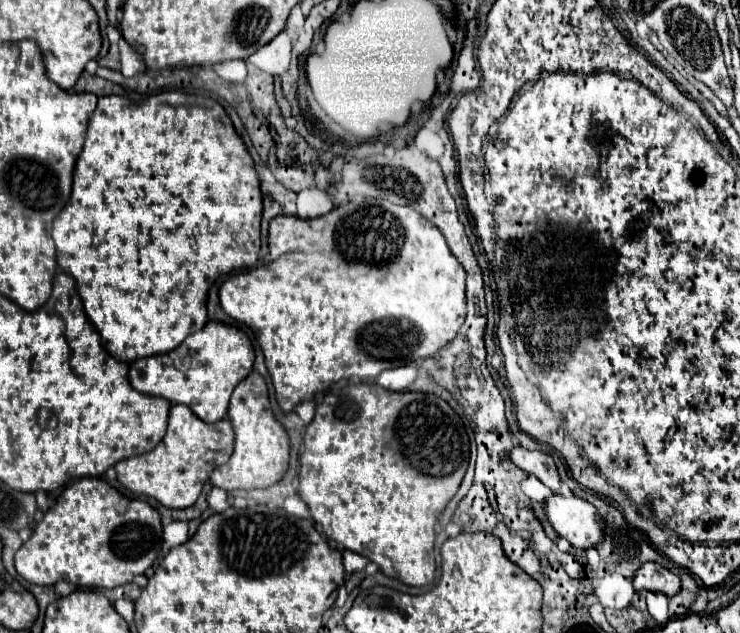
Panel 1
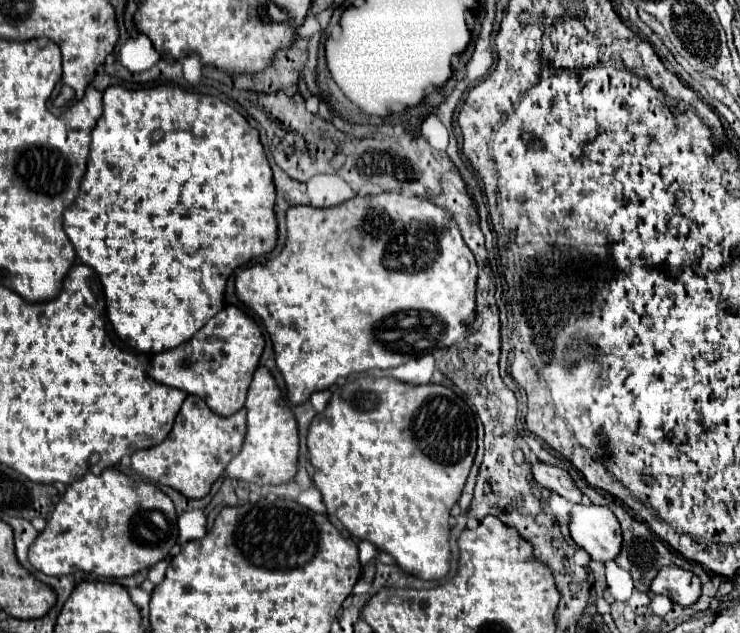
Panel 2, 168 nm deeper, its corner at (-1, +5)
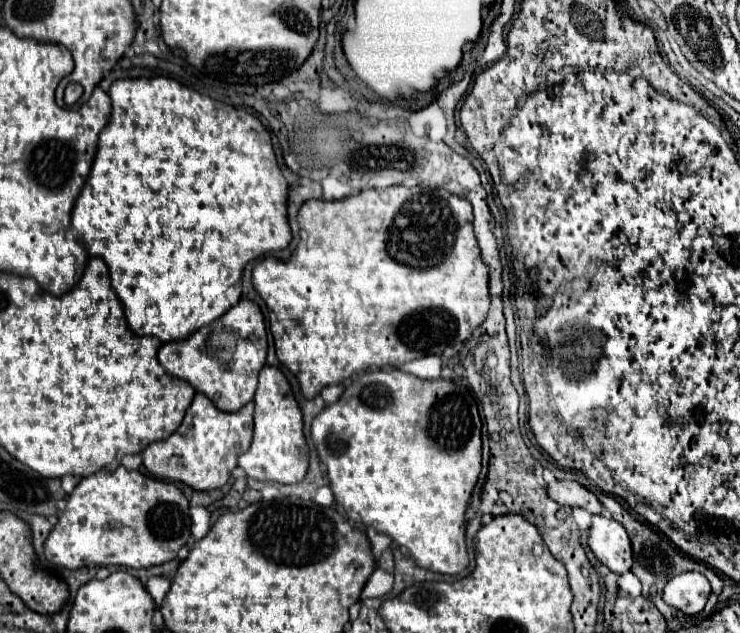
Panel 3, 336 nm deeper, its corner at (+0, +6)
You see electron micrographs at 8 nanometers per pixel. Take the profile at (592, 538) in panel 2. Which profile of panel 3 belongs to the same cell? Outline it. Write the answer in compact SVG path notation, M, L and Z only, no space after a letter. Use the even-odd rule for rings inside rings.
M593 514L587 544L597 556L597 560L615 574L629 570L633 564L629 536L625 528L613 518Z

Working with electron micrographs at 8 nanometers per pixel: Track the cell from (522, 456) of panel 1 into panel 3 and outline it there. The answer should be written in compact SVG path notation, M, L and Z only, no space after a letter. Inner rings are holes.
M553 480L547 484L549 496L563 506L579 506L591 514L601 512L601 502L575 480Z

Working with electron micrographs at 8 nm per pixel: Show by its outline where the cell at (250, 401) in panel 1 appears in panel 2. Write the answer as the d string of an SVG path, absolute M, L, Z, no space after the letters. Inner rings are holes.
M258 367L252 379L252 385L248 389L248 399L246 399L246 409L248 409L248 431L246 431L246 441L242 445L242 451L228 463L226 473L232 479L242 479L248 483L256 485L282 485L288 483L296 477L298 471L298 425L294 419L294 413L290 411L288 403L282 399L282 393L272 377L272 373L266 367Z

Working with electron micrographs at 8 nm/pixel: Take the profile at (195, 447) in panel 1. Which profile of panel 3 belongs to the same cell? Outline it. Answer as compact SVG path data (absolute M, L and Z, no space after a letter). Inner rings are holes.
M195 394L177 432L173 432L167 440L149 444L141 452L141 458L143 466L157 478L183 482L193 490L213 490L221 488L229 480L231 470L237 466L237 456L249 448L251 436L253 402L227 414L217 410L205 394Z

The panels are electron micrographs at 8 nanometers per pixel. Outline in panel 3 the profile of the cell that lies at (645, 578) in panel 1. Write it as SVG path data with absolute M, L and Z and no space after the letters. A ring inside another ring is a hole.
M699 572L677 574L663 588L663 600L683 614L701 612L707 604L709 594L709 580Z

